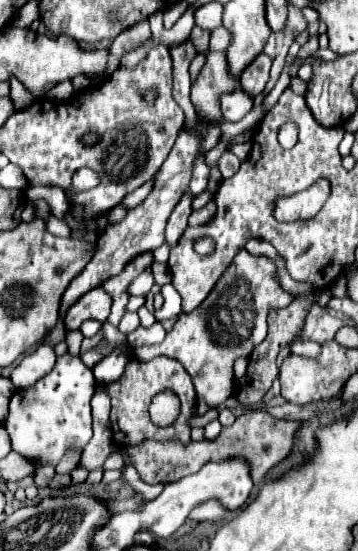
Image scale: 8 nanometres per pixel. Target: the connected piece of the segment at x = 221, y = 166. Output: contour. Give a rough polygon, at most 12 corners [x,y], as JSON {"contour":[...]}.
{"contour":[[230,151],[218,159],[222,177],[232,177],[240,159]]}

